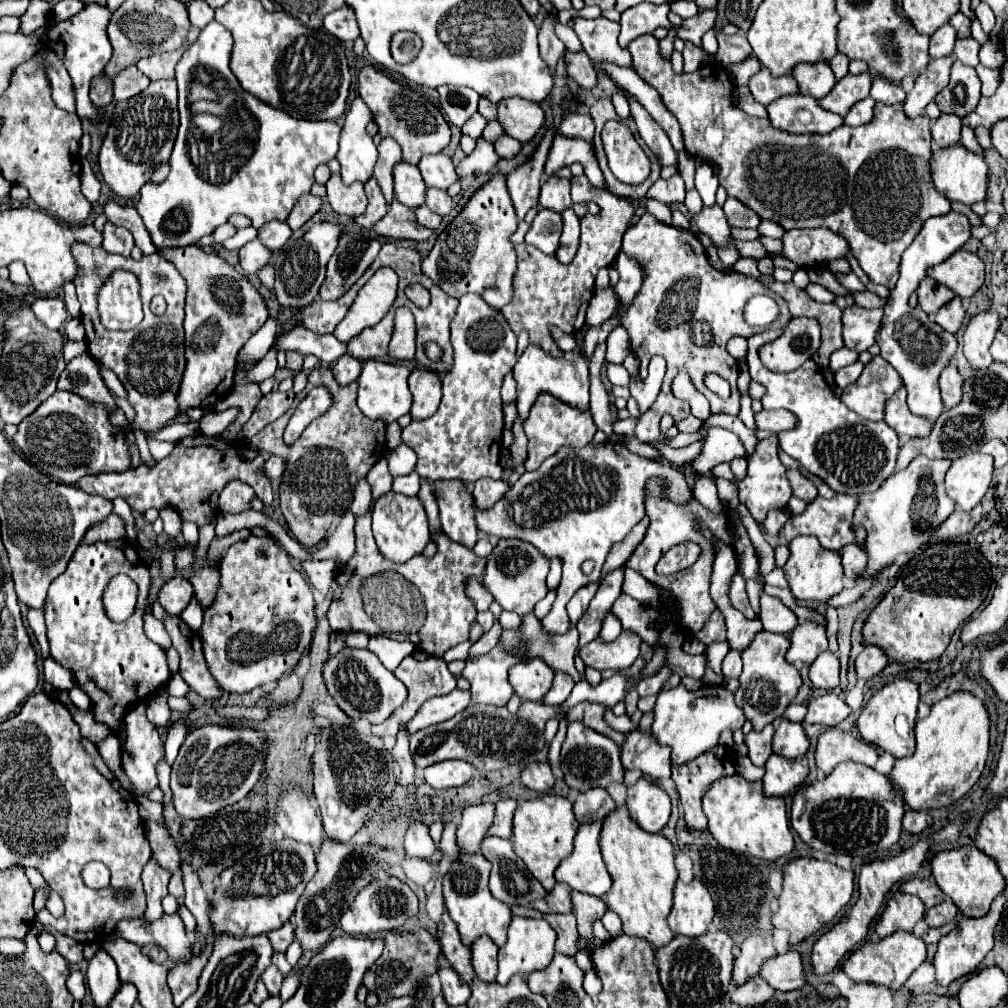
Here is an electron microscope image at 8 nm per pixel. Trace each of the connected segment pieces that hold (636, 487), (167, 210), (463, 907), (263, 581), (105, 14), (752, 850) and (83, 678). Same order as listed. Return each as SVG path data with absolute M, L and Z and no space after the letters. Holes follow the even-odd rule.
M622 442L562 448L558 454L544 460L538 470L524 472L494 508L486 512L476 508L476 524L484 534L520 538L532 542L548 558L562 558L558 598L552 610L542 618L542 626L548 632L564 634L570 630L566 614L568 600L578 588L590 582L600 582L602 566L612 544L624 540L626 534L644 518L644 484L652 478L664 480L668 492L672 490L690 498L690 488L679 469L666 462L636 456L628 452Z
M210 22L206 28L202 28L198 40L184 52L182 58L176 65L176 82L178 89L178 111L180 126L178 128L178 138L176 138L176 144L174 144L174 150L172 150L172 156L170 156L170 174L168 178L162 182L162 184L154 184L154 182L148 182L142 190L140 190L140 200L136 204L136 210L138 214L142 216L150 236L152 236L152 242L156 244L156 248L176 248L176 246L188 246L188 244L196 244L202 236L206 234L212 234L212 230L220 224L224 224L232 214L242 214L242 216L248 216L252 220L252 226L254 228L260 228L264 226L266 222L270 220L286 220L292 206L296 204L296 200L304 194L304 192L310 192L312 184L314 184L314 168L318 164L326 164L328 160L332 160L338 152L338 138L340 138L340 132L342 132L342 126L334 120L298 120L298 118L292 118L288 116L286 112L278 110L278 108L272 108L268 104L264 104L262 100L254 98L252 94L244 92L242 88L236 88L238 96L244 100L244 106L248 108L248 112L256 118L258 122L258 140L254 144L254 150L252 150L252 156L240 166L234 170L234 174L230 176L230 180L222 182L222 184L210 184L208 180L202 180L198 174L196 174L196 168L194 164L190 162L190 156L188 156L188 136L190 132L190 110L188 110L188 90L190 90L190 80L194 78L196 70L202 66L206 70L216 71L224 80L232 80L230 84L238 84L236 77L229 68L230 62L230 50L232 50L232 34L218 22Z
M472 854L454 860L442 882L442 896L444 896L446 910L450 918L456 922L462 942L468 946L484 934L490 936L498 946L506 942L512 910L508 904L492 896L492 892L488 890L488 876L490 876L490 862L482 854Z
M248 536L246 540L232 544L226 560L222 558L220 562L220 576L222 580L216 600L210 608L206 608L204 624L200 628L204 658L222 690L244 694L264 682L286 676L300 662L316 626L314 598L308 582L290 564L286 550L282 550L272 538ZM282 626L284 630L278 634L276 630ZM272 634L278 644L268 650L266 642ZM240 636L248 636L248 640L234 650L232 644L240 642ZM286 642L288 646L284 646ZM248 650L256 650L260 660L244 662L242 658Z
M92 2L84 6L82 12L78 12L76 16L52 24L42 34L44 46L48 46L64 62L64 68L72 78L74 94L76 94L76 114L80 118L98 118L98 110L92 108L92 102L88 98L88 88L90 88L90 80L103 73L106 62L112 56L112 46L106 36L106 26L110 22L110 16L112 12L106 6Z
M738 774L724 776L710 786L702 804L708 816L708 830L714 840L728 850L766 862L776 862L794 850L784 798L768 798L762 790L762 782L748 782Z
M94 542L94 544L80 544L78 552L70 558L70 564L66 566L66 572L62 576L56 576L48 588L48 598L44 604L46 614L46 626L48 626L48 642L50 642L50 654L68 670L72 670L76 684L82 690L90 690L90 700L94 704L94 716L98 722L110 724L112 730L120 728L120 722L124 714L136 704L148 700L158 688L162 688L170 674L166 664L166 652L156 642L152 642L144 632L144 612L148 606L148 586L150 586L150 572L144 560L140 558L138 550L134 550L130 544L126 544L124 550L112 546L110 542ZM126 574L134 578L134 582L140 586L140 596L134 614L126 622L112 622L106 616L102 594L108 586L108 582L118 576Z

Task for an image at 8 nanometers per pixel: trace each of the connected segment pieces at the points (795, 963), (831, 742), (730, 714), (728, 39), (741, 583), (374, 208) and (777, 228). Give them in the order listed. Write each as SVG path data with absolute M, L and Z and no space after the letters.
M790 950L788 954L774 956L762 966L760 974L774 990L800 990L806 986L802 978L802 954Z
M832 728L826 730L824 734L820 734L818 738L818 748L816 748L816 766L824 772L830 774L840 762L862 762L866 766L874 766L878 760L878 754L874 750L874 746L870 746L868 742Z
M682 684L672 688L672 690L662 690L658 694L658 700L656 700L656 708L654 708L654 724L652 724L652 734L654 738L658 740L658 744L662 746L670 746L672 748L672 764L676 766L682 766L690 760L694 760L696 756L712 750L716 744L718 744L718 738L724 730L736 730L736 728L742 728L744 724L744 712L734 704L734 694L724 688L722 685L703 685L699 690L695 692L688 692Z
M718 32L718 52L716 52L716 62L722 66L732 66L740 64L746 58L750 58L754 52L746 40L746 34L734 34L726 36Z
M736 574L736 576L734 576L734 580L732 580L730 600L732 600L732 606L734 606L736 610L740 610L746 618L750 618L750 620L758 618L758 616L756 616L756 612L750 608L748 594L746 594L746 580L744 580L740 574Z
M370 178L366 182L366 194L368 194L368 208L366 208L366 212L356 216L356 218L352 218L352 220L356 222L356 226L360 226L364 230L372 230L374 224L388 212L388 208L386 208L386 200L384 200L384 196L380 192L380 186L376 184L374 178Z
M762 220L760 222L760 226L758 226L758 232L762 234L762 236L770 236L770 238L782 238L784 236L784 228L780 226L780 224L776 224L776 222L770 222L770 220Z

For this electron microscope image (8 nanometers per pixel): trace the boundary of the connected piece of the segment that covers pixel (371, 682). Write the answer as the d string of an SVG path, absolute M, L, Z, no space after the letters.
M346 646L344 650L340 650L324 664L324 678L332 698L352 720L366 718L370 724L382 724L406 700L406 686L398 678L394 678L390 670L382 668L378 656L374 656L366 648L360 650Z

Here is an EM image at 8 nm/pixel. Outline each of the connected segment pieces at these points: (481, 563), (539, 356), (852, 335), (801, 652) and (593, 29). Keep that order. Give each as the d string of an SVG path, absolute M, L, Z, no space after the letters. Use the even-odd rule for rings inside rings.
M370 514L356 518L356 552L352 560L338 570L338 582L342 584L342 598L338 602L330 604L328 620L330 628L334 632L366 632L370 636L374 634L388 634L396 640L410 640L430 656L442 656L448 648L468 640L470 628L476 622L476 606L466 594L466 580L468 578L482 578L482 572L486 572L486 558L476 556L470 548L452 542L446 534L432 532L432 542L438 546L438 552L434 558L424 558L422 554L410 558L404 564L390 562L378 552L378 546L374 544L370 528ZM346 572L350 572L350 580L346 580Z
M576 334L576 350L566 352L562 358L552 358L550 354L546 354L540 346L530 344L524 354L518 358L516 366L514 366L514 380L518 382L518 412L520 418L526 420L530 406L534 404L534 400L538 398L540 392L550 392L554 394L558 400L564 400L566 404L570 404L572 408L578 410L588 410L590 406L590 376L588 376L588 362L586 358L580 354L580 346L582 346L582 334Z
M850 306L842 312L842 336L846 348L854 352L864 352L876 342L876 332L880 328L884 312L868 310L862 306Z
M804 622L796 626L794 632L790 634L790 648L786 652L786 660L790 664L810 666L824 650L828 650L824 626L816 622Z
M603 16L588 20L574 17L573 20L574 31L592 62L610 62L632 68L630 52L618 44L618 22L610 22Z

